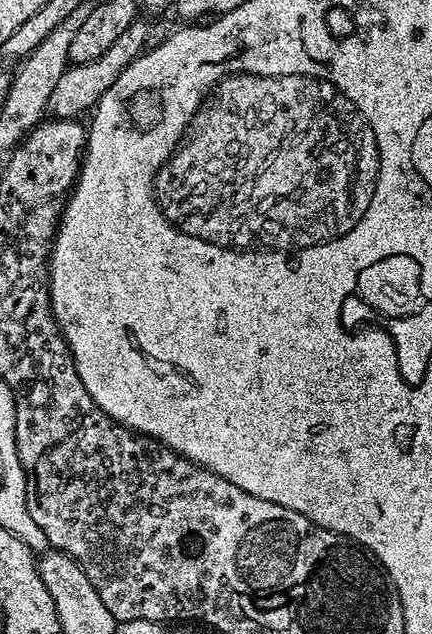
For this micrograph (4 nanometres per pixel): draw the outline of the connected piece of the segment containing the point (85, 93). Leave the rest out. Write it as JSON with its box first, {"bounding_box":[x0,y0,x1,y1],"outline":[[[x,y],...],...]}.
{"bounding_box":[47,21,149,119],"outline":[[[137,21],[128,26],[126,33],[122,33],[122,37],[118,37],[118,41],[114,41],[114,45],[110,45],[110,49],[102,53],[102,57],[94,61],[71,64],[62,73],[62,77],[58,77],[58,85],[54,85],[54,93],[50,93],[47,114],[57,119],[76,119],[83,111],[91,112],[102,97],[102,93],[106,93],[106,89],[110,89],[110,85],[118,81],[122,69],[131,65],[133,59],[137,59],[149,46],[147,43],[148,27],[143,21]]]}

